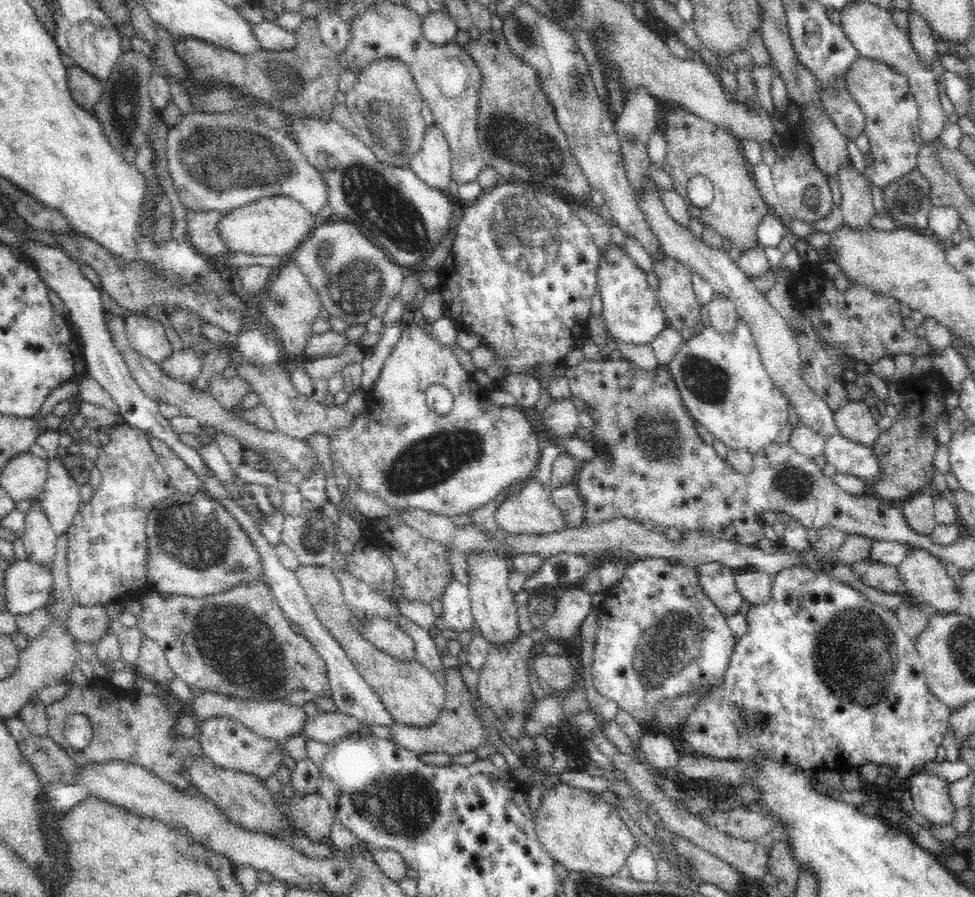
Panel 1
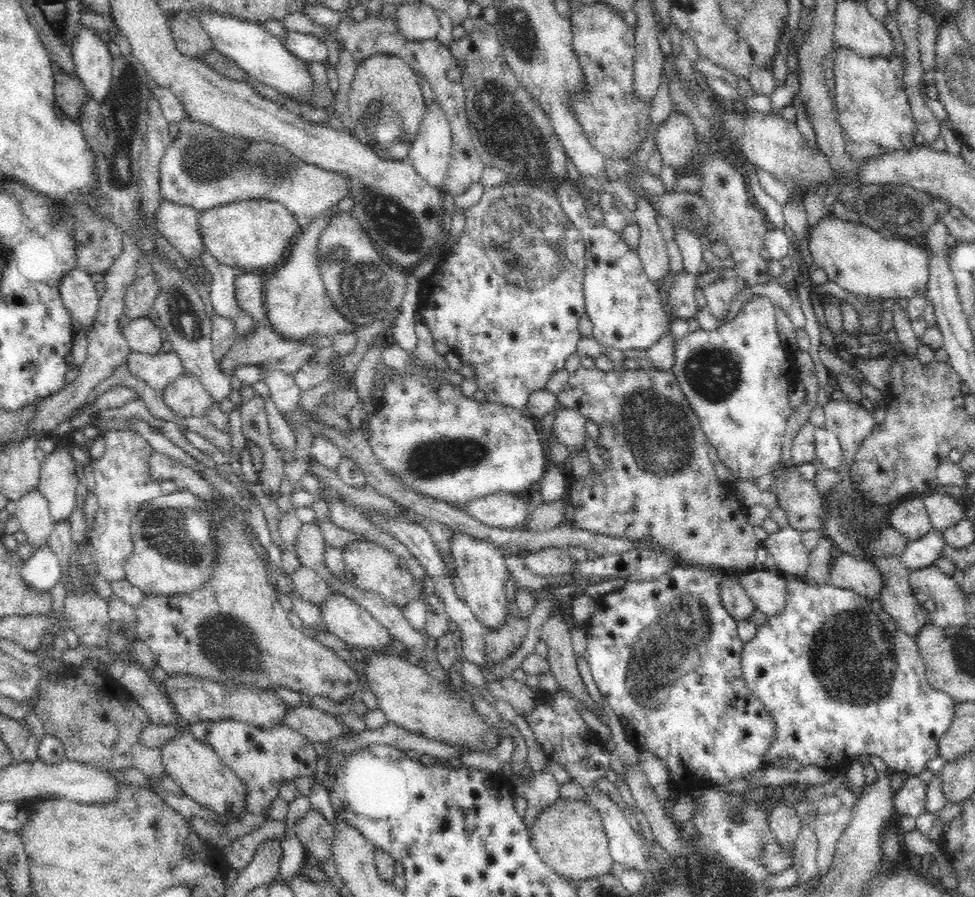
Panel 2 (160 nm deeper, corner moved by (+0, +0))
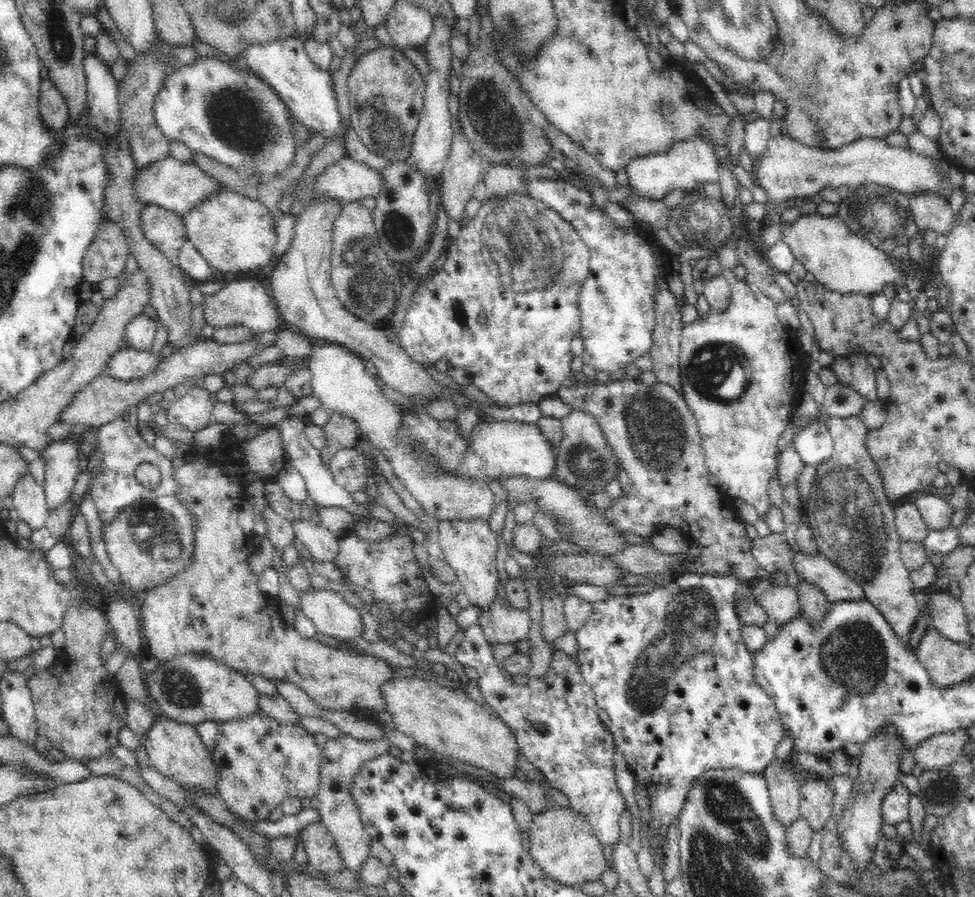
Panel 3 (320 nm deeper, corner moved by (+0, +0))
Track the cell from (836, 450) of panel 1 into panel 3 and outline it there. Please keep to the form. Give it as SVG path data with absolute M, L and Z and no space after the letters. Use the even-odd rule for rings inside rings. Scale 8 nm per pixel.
M822 419L798 430L791 444L804 465L822 465L833 454L833 438Z

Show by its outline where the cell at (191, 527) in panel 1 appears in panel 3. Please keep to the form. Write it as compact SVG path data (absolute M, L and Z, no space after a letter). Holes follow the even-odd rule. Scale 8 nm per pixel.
M176 495L149 499L141 498L118 511L116 516L109 523L104 523L101 530L106 552L112 564L119 570L120 582L123 583L123 587L132 591L160 588L162 584L174 580L180 572L184 572L194 560L194 542L198 517L186 505L186 501L180 501Z

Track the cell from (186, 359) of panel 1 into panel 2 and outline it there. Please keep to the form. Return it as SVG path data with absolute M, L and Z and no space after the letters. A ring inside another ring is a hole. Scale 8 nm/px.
M132 351L126 359L128 370L155 390L162 390L182 374L186 374L178 355L160 351L155 355Z

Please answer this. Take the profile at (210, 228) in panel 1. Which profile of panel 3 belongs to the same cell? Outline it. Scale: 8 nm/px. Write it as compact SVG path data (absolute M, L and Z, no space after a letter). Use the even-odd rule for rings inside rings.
M146 205L140 227L150 245L175 262L187 243L187 219L168 208Z

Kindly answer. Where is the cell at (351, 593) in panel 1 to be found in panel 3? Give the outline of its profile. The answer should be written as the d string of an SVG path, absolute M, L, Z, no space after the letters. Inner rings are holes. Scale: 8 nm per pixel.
M309 513L292 521L294 536L308 548L310 558L315 561L332 562L339 551L339 539L322 523L312 521Z

